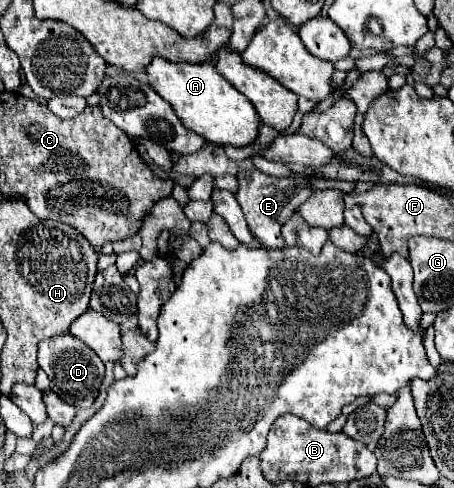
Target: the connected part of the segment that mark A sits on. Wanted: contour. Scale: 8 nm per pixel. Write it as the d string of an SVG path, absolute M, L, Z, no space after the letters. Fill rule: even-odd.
M154 56L146 72L150 78L150 86L158 94L162 94L166 102L172 104L182 124L204 136L206 142L218 146L248 146L258 138L258 128L262 122L256 114L256 108L228 80L218 74L212 62L196 66L188 62L170 62L166 58Z

